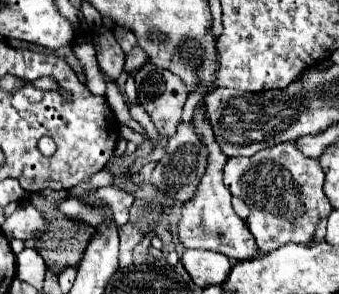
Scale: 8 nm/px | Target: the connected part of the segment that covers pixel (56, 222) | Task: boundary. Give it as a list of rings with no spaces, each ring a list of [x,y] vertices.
[[[44,190],[44,192],[38,192],[38,194],[32,194],[30,196],[30,202],[48,218],[50,222],[50,230],[36,240],[36,250],[38,254],[44,258],[48,270],[52,270],[54,274],[60,274],[64,268],[68,266],[78,266],[88,242],[90,242],[90,234],[94,234],[94,228],[84,224],[84,222],[76,222],[76,220],[70,220],[68,216],[64,216],[56,206],[58,202],[66,200],[66,192],[56,192],[56,190]]]

